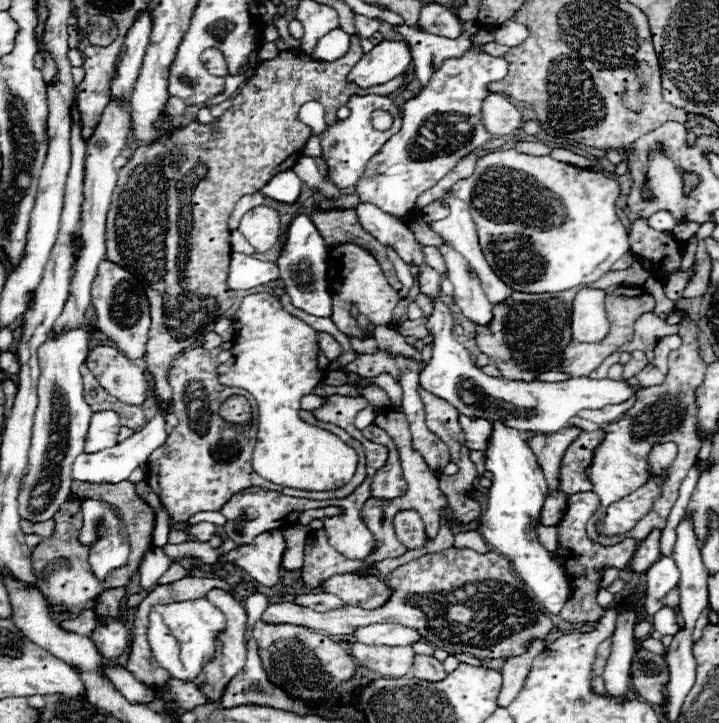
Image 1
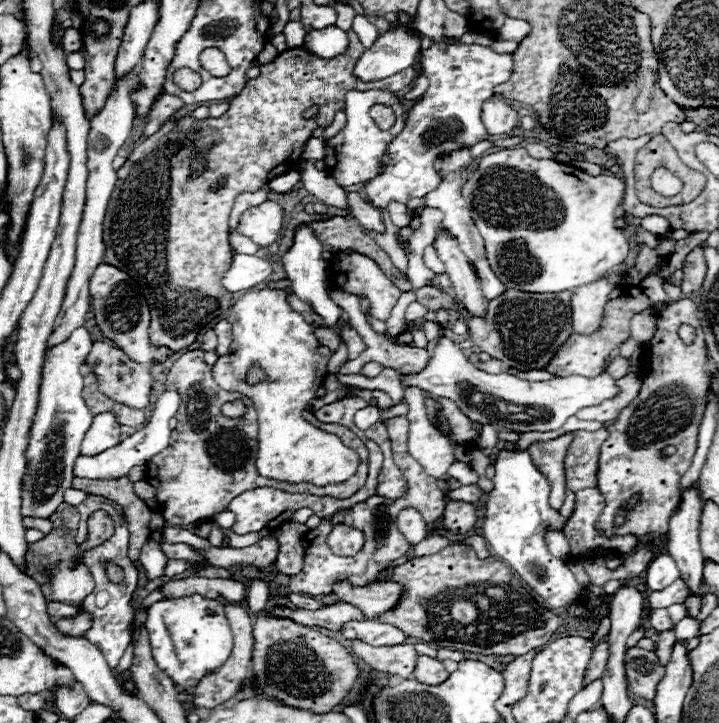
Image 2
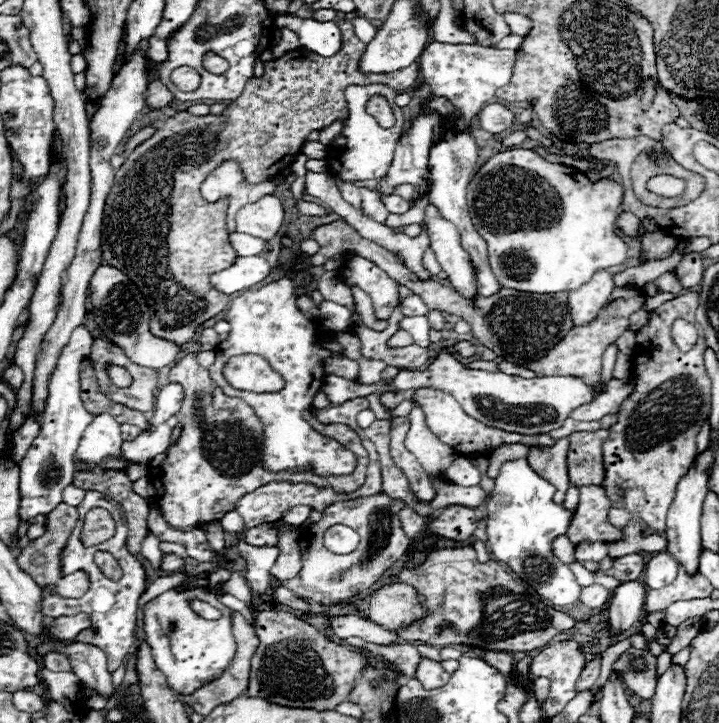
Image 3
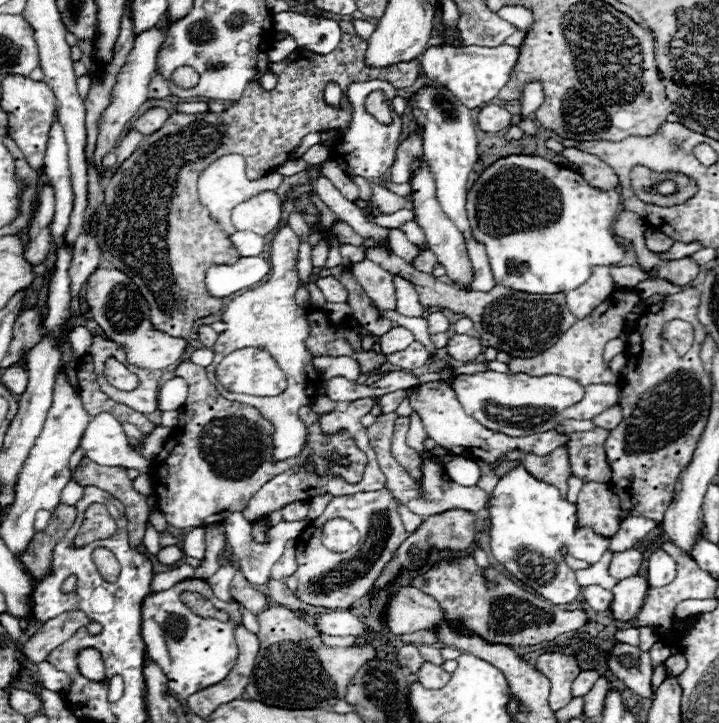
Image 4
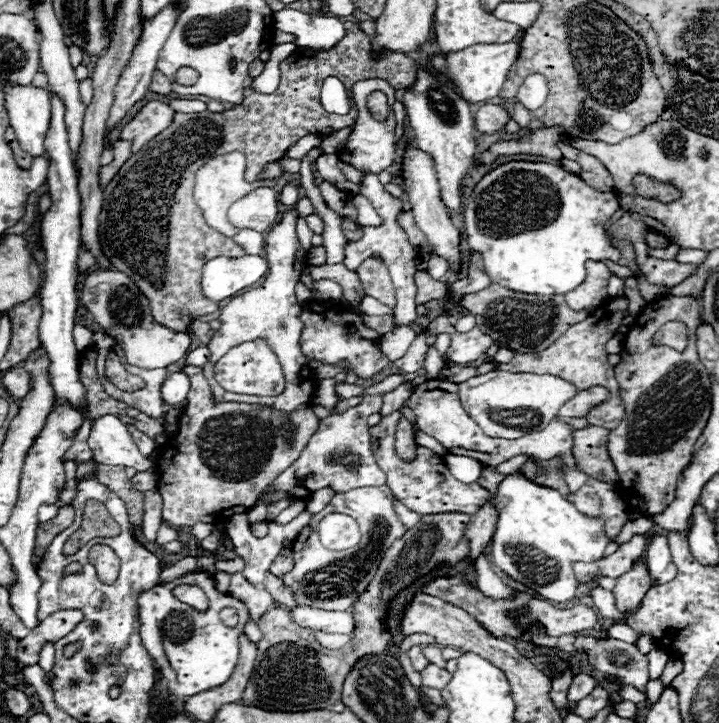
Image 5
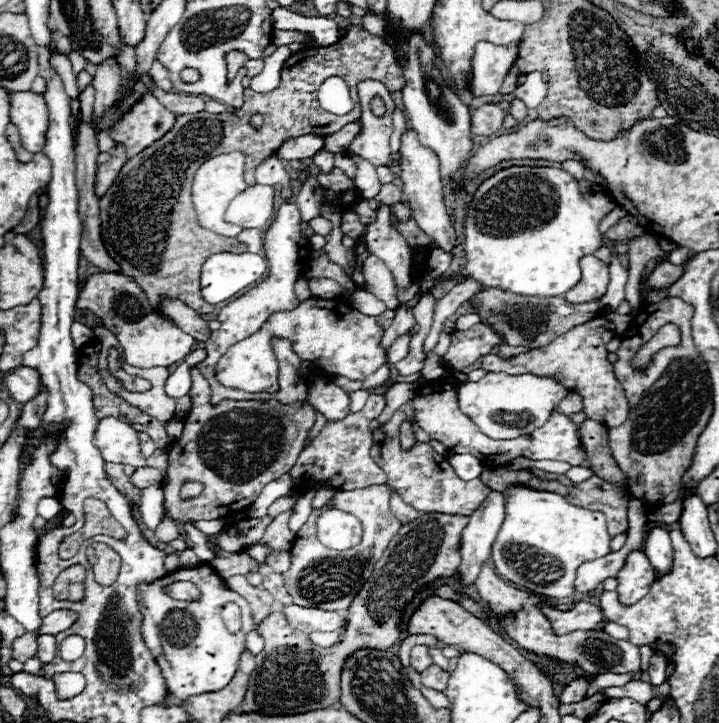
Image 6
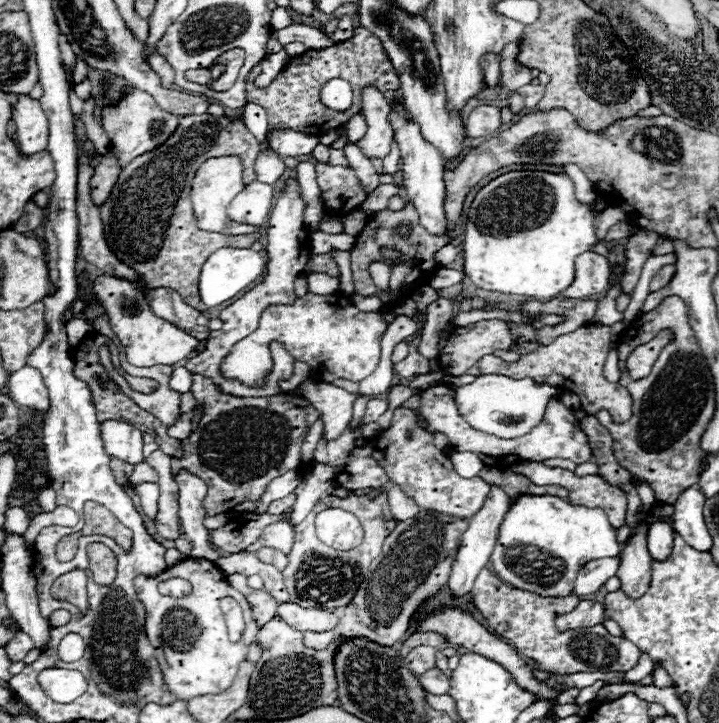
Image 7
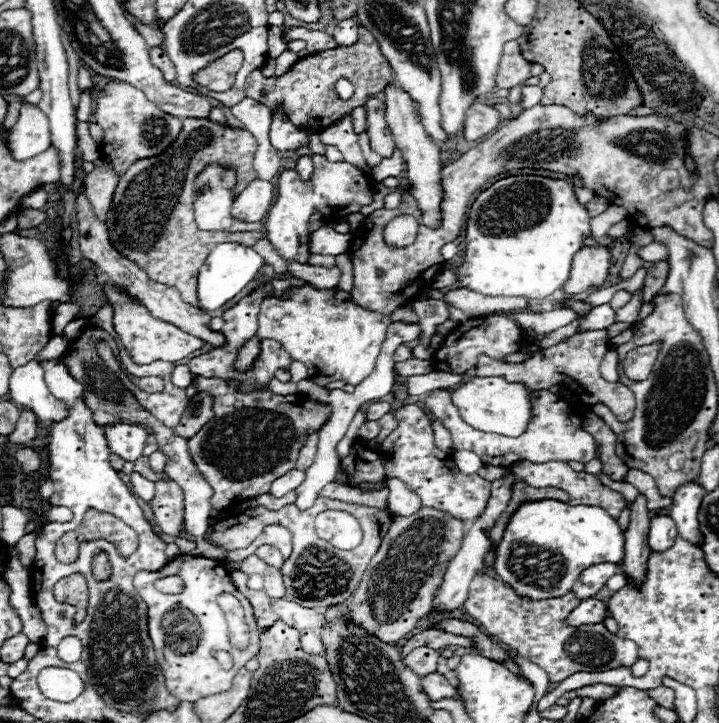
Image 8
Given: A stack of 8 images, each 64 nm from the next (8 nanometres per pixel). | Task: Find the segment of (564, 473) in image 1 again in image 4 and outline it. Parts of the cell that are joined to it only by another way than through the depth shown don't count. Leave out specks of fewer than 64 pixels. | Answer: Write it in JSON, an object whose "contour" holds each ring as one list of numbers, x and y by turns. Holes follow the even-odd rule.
{"contour":[[594,428,588,432,572,432,568,442,568,456,572,474,586,482,608,482,612,472,606,462,604,442,608,430]]}

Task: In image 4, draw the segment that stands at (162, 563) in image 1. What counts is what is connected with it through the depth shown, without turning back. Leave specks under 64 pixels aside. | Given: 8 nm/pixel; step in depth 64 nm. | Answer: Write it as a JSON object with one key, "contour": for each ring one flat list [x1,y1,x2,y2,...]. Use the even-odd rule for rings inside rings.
{"contour":[[148,522,148,526,146,526,146,532,144,532,144,546,146,546,146,550,150,552,150,554,154,554,156,556,156,552,160,552,160,544,158,544,158,538,160,538,160,534,158,534,158,530]]}

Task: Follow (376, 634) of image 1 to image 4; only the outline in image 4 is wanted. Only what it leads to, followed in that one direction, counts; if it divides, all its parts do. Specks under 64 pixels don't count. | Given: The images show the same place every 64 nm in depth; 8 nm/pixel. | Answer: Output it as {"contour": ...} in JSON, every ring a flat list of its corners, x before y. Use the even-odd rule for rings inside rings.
{"contour":[[328,612,314,614,314,626,320,632,332,636,368,636,370,630,362,624,362,620,350,612]]}

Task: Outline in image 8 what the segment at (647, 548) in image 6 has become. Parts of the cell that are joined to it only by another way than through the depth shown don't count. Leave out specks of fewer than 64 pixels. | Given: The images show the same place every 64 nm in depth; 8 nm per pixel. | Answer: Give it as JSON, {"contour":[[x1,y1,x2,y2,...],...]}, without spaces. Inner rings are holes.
{"contour":[[658,514,650,520,650,532,648,532,648,544,654,552,668,550,676,540,678,528,674,520,668,514]]}

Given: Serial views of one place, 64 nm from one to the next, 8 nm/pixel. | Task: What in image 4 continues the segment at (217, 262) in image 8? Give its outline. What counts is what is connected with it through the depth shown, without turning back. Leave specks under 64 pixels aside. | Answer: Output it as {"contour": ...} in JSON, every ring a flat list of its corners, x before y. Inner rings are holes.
{"contour":[[260,256,240,258,234,264,210,266,206,270,206,290,210,296,226,298,238,290,246,290,266,276,266,260]]}

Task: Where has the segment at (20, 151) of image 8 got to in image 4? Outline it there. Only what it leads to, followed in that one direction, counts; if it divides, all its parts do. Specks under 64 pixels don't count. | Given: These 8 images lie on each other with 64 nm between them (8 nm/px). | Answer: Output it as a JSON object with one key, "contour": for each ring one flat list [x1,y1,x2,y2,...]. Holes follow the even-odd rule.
{"contour":[[6,76,2,80,2,108,8,114,10,138,18,144,18,148,26,156,28,164,34,170,38,170,44,164,48,132,54,122,54,112,56,112,54,92,44,82,34,82,30,78,22,78,22,76]]}

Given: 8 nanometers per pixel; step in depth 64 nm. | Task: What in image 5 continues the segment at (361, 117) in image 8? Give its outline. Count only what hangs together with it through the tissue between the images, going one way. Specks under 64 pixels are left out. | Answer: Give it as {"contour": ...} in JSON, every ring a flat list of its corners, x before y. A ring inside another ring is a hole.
{"contour":[[342,128,342,132,332,132,328,136,324,136,322,140,322,150,328,152,328,154,336,154,344,148,348,136,352,134,352,128]]}

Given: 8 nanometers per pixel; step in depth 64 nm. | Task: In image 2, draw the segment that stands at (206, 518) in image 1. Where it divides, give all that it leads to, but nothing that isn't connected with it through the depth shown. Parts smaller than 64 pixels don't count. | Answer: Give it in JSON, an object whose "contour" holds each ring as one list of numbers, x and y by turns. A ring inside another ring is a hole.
{"contour":[[220,512,220,514,216,514,216,516,210,518,210,522,214,522,214,524,218,522,220,528,232,528,234,520,236,520,236,516,232,512]]}

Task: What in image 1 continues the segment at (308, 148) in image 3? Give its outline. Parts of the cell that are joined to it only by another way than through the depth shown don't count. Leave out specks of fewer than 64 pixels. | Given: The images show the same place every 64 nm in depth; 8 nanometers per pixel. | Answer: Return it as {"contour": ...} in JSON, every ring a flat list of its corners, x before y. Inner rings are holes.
{"contour":[[316,134,310,136,310,140,306,142,304,148,304,156,312,156,312,158,320,158,322,156,322,146,320,146,320,138]]}

